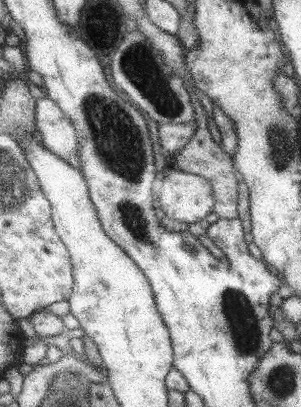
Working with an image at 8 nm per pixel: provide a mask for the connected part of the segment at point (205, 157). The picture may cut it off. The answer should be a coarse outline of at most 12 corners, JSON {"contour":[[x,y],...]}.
{"contour":[[197,103],[199,125],[175,155],[173,167],[207,178],[214,212],[237,218],[240,183],[234,157],[209,130]]}

